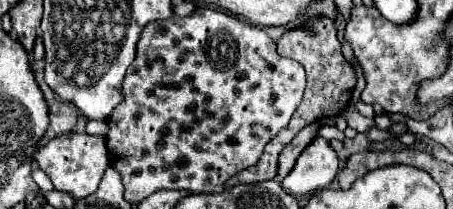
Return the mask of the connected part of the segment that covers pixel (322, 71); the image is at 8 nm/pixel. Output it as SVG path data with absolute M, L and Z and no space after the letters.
M314 19L298 29L288 31L280 41L278 41L278 53L290 59L296 59L298 63L304 65L306 69L306 93L304 99L300 103L300 107L294 111L290 123L278 131L270 143L266 145L262 157L258 159L256 165L248 167L244 173L240 171L238 175L234 175L234 179L226 181L226 189L240 185L240 183L260 183L266 179L274 179L276 177L276 169L278 169L278 155L280 151L296 137L296 133L300 129L304 129L306 125L322 119L322 117L334 117L338 115L350 101L352 89L356 85L356 73L352 69L352 65L346 61L346 57L342 55L340 43L336 39L336 25L332 23L332 19Z

